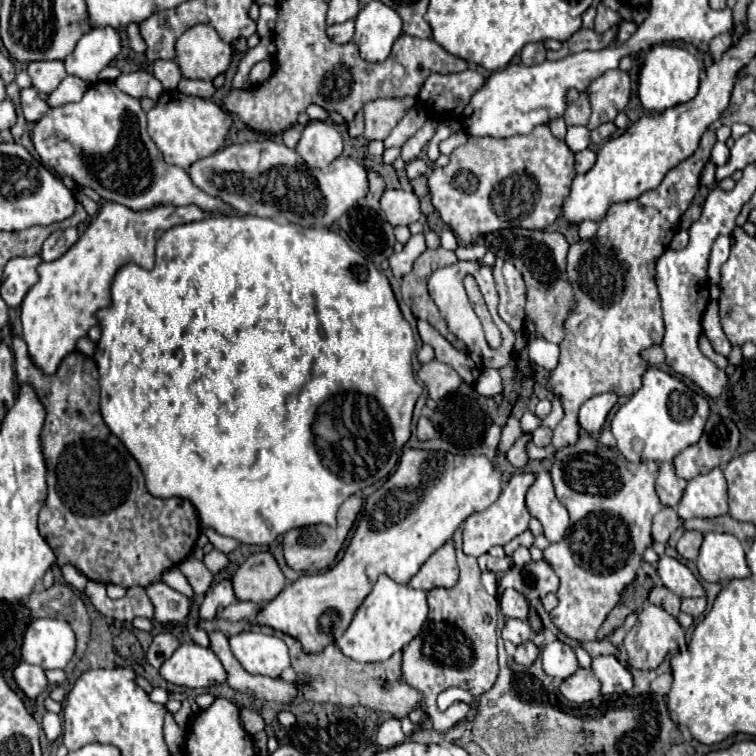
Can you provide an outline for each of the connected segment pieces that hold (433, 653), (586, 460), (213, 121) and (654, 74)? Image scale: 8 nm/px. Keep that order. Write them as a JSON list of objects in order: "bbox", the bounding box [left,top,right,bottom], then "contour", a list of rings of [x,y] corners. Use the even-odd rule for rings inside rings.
[{"bbox":[402,529,499,707],"contour":[[[460,529],[454,533],[454,545],[456,545],[456,557],[458,557],[458,567],[460,567],[460,579],[450,589],[428,591],[428,607],[430,607],[428,619],[426,619],[420,635],[416,635],[416,639],[412,639],[412,643],[408,643],[408,647],[404,647],[404,661],[402,661],[404,681],[408,685],[416,687],[418,691],[422,691],[426,695],[426,705],[434,705],[434,707],[436,707],[436,697],[450,687],[460,687],[460,689],[466,689],[468,693],[482,695],[484,691],[488,691],[494,685],[499,674],[498,653],[496,653],[498,601],[496,601],[496,597],[492,597],[484,591],[484,587],[480,583],[480,567],[476,563],[476,557],[464,555]]]},{"bbox":[544,433,662,643],"contour":[[[580,433],[574,445],[568,445],[554,455],[554,463],[550,469],[556,497],[570,513],[570,527],[562,541],[552,543],[544,549],[544,561],[552,565],[556,575],[560,577],[560,587],[556,591],[558,607],[550,611],[552,623],[568,637],[584,643],[596,641],[596,633],[604,623],[606,615],[620,601],[622,591],[636,577],[636,571],[642,563],[642,553],[652,545],[650,527],[652,517],[662,509],[660,499],[654,491],[654,481],[658,475],[656,461],[626,461],[618,449],[610,449],[600,445],[592,435]]]},{"bbox":[148,91,232,169],"contour":[[[166,91],[154,109],[148,111],[148,133],[160,149],[166,163],[188,169],[196,159],[208,157],[224,147],[224,139],[232,127],[232,117],[210,99],[188,97],[178,91]]]},{"bbox":[638,45,702,113],"contour":[[[678,45],[652,47],[644,57],[644,67],[642,67],[640,79],[638,79],[638,97],[644,105],[644,109],[650,113],[662,113],[670,107],[676,107],[680,103],[694,99],[698,93],[700,69],[702,69],[702,65],[688,49],[682,49]]]}]

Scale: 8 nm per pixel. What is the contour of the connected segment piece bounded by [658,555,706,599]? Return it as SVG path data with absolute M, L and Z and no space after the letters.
M666 555L660 557L658 575L660 575L662 583L682 599L684 597L702 597L702 595L706 595L704 587L692 575L692 571L684 563L680 563L672 557L666 557Z

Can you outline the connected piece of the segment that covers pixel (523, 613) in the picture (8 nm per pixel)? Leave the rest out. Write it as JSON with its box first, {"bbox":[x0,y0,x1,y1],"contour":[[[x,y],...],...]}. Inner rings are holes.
{"bbox":[500,589,528,621],"contour":[[[506,589],[500,597],[500,609],[506,617],[514,617],[520,621],[528,619],[528,601],[514,589]]]}

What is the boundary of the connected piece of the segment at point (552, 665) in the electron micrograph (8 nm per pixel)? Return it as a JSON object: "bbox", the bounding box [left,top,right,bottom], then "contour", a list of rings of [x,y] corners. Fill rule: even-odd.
{"bbox":[542,639,578,679],"contour":[[[554,639],[544,647],[542,665],[544,665],[544,671],[554,679],[566,679],[578,669],[578,661],[572,647],[558,639]]]}

